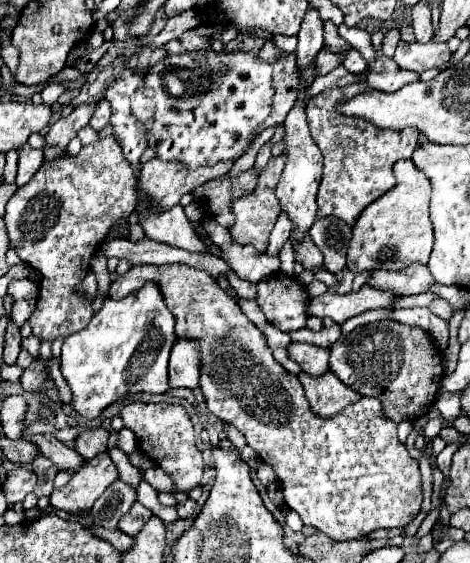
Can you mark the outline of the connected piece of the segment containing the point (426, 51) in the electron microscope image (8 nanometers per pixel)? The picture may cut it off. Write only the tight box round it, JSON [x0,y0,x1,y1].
[394,41,452,73]

